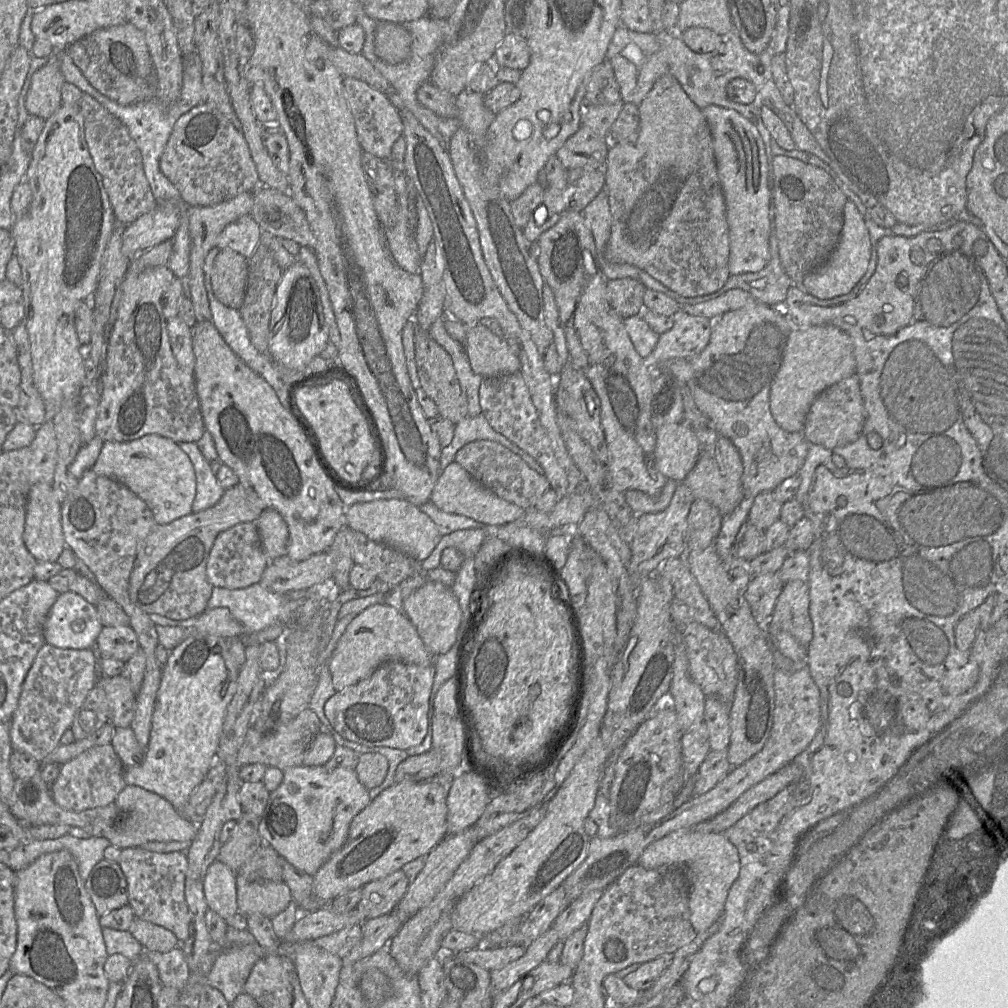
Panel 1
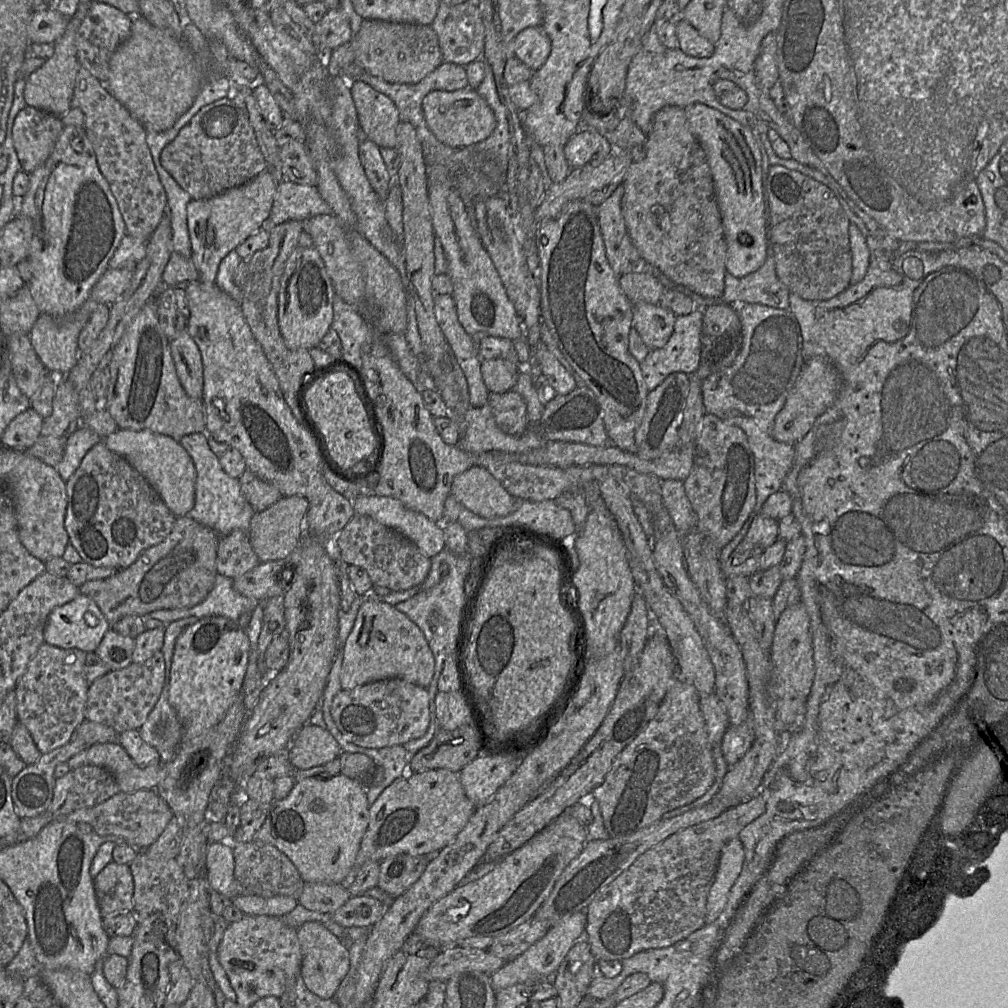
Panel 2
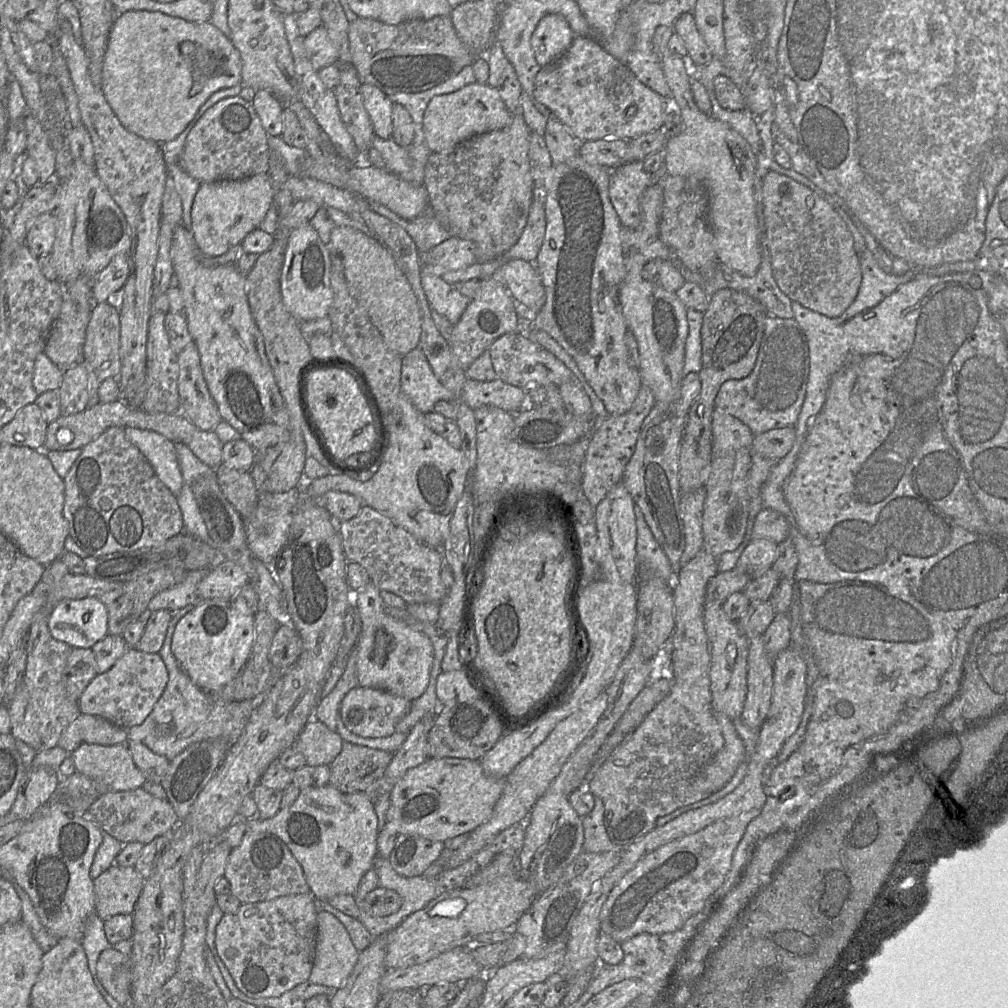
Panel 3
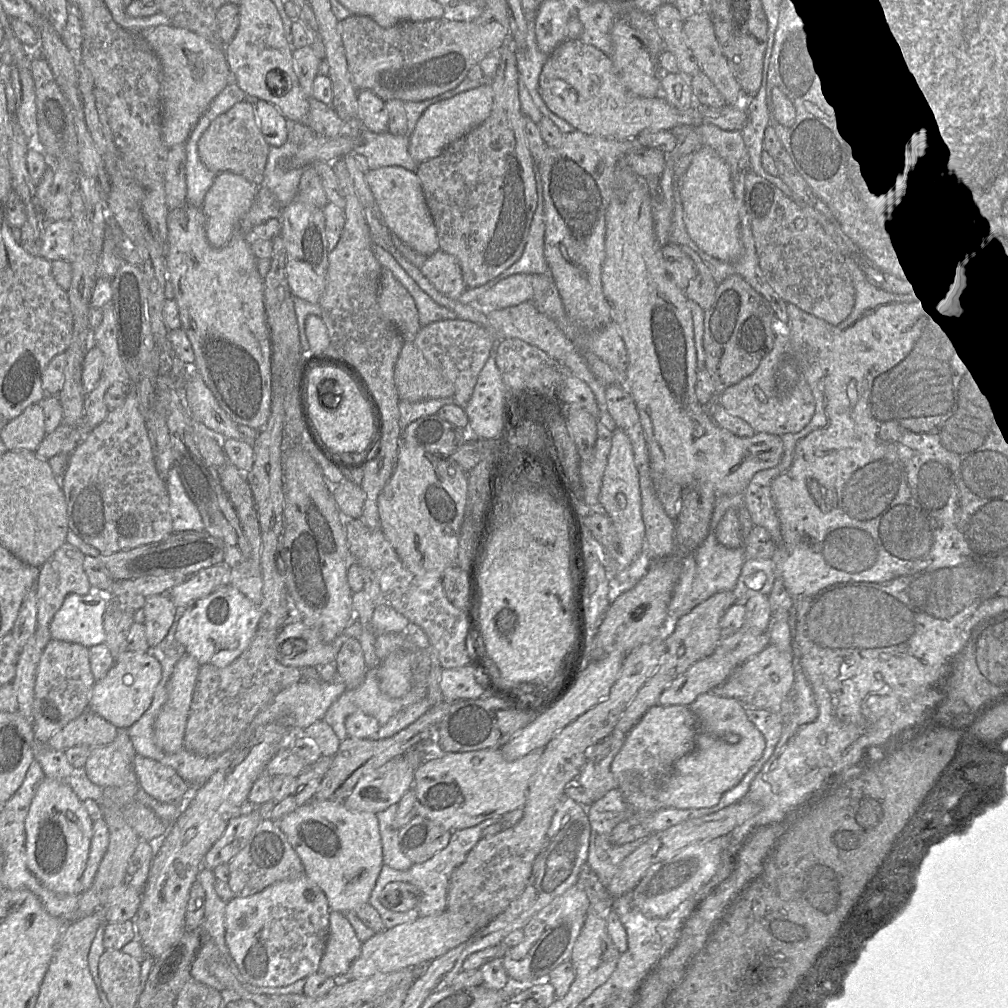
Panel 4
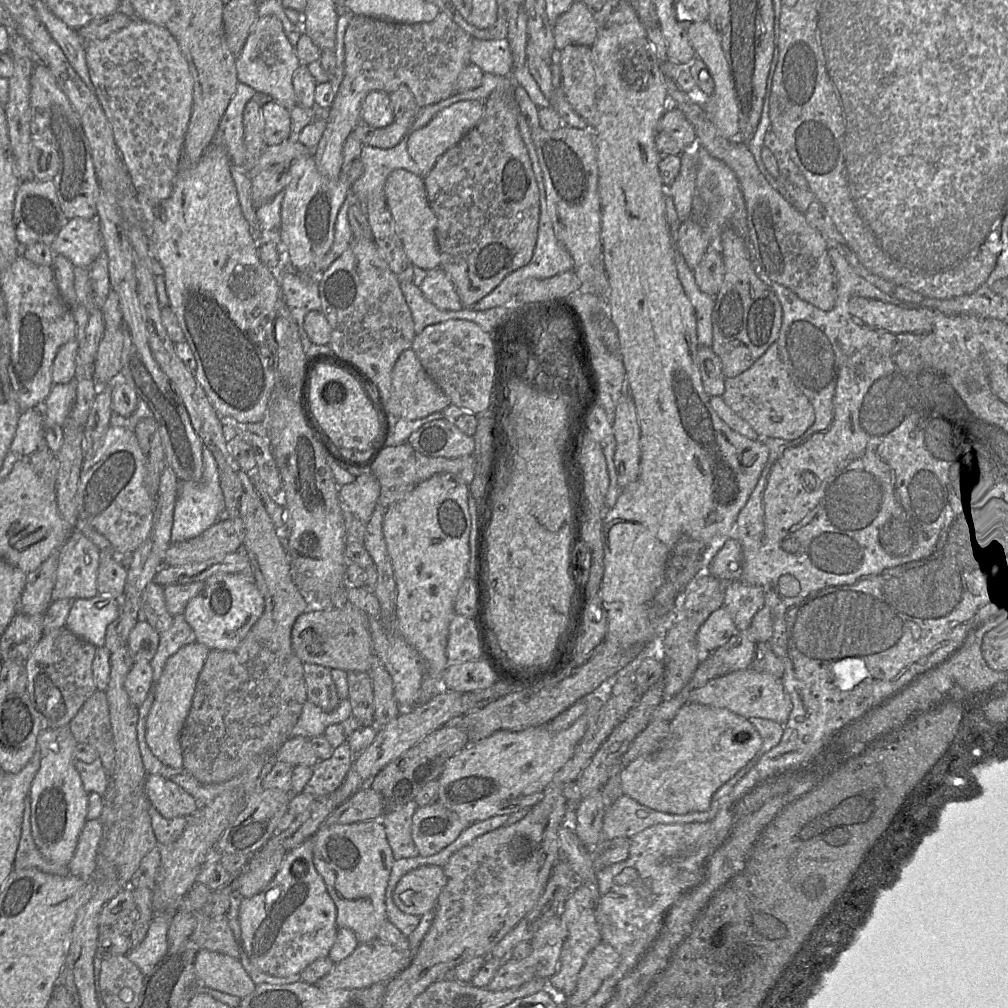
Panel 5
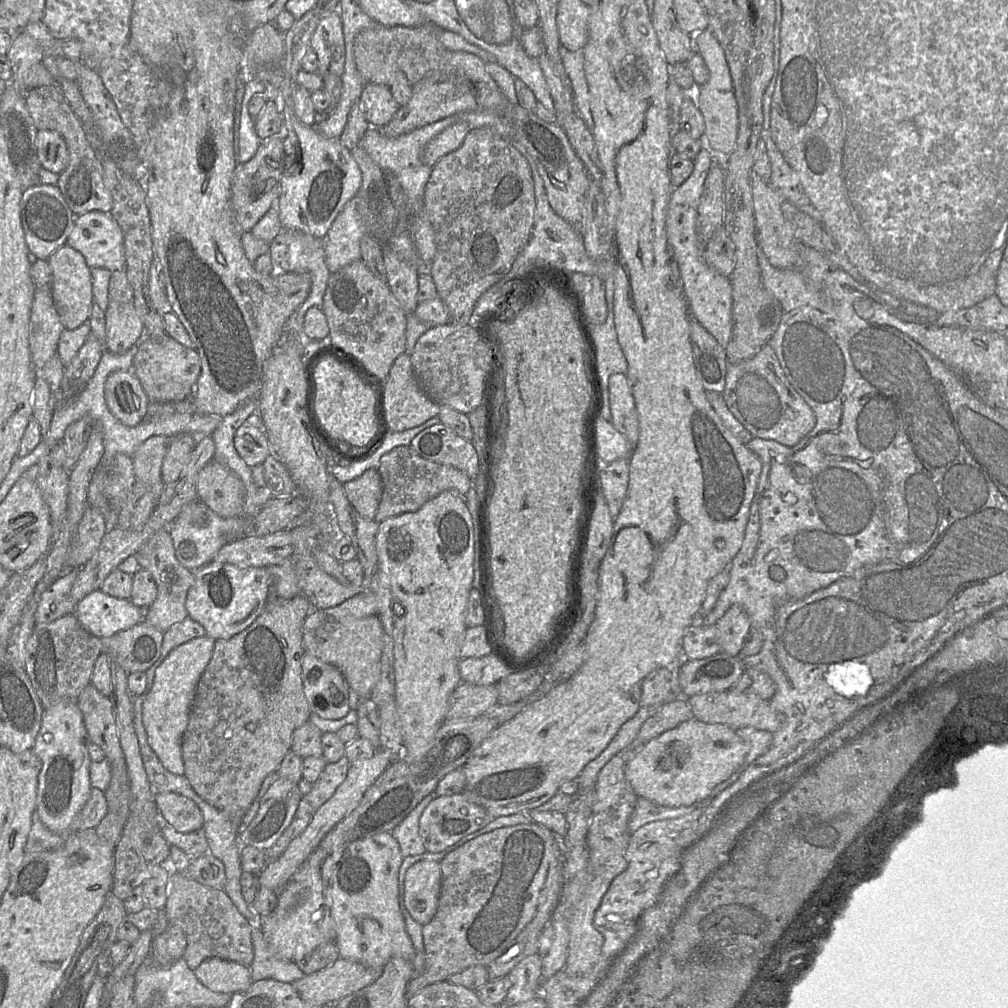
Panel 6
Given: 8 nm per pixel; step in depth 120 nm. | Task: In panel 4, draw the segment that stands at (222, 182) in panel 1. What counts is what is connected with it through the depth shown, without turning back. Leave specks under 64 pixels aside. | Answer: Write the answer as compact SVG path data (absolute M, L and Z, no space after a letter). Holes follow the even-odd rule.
M244 100L216 117L198 140L198 153L205 166L215 172L232 172L255 185L264 177L269 145L261 133L255 106Z

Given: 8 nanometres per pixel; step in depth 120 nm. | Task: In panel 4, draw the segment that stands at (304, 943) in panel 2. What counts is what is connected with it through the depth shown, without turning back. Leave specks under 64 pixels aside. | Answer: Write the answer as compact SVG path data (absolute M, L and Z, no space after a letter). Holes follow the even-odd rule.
M331 910L329 924L330 931L318 971L329 977L344 979L361 952L362 942L343 913Z

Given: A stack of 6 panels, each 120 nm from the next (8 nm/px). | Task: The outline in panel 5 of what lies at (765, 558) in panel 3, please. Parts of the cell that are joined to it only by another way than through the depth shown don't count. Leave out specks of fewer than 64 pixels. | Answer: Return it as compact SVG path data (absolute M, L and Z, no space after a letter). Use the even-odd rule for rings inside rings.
M741 579L727 582L723 607L731 615L737 631L747 630L755 614L764 606L763 591Z

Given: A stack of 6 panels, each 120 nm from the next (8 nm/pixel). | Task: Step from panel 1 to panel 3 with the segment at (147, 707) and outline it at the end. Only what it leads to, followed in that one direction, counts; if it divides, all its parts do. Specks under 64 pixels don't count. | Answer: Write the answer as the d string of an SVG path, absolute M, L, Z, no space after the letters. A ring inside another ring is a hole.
M119 426L109 427L97 438L82 448L82 452L75 460L64 478L65 500L63 515L69 526L69 535L89 556L102 556L117 552L135 551L157 547L171 537L183 532L183 517L176 496L160 481L154 469L141 453L125 436L125 428Z

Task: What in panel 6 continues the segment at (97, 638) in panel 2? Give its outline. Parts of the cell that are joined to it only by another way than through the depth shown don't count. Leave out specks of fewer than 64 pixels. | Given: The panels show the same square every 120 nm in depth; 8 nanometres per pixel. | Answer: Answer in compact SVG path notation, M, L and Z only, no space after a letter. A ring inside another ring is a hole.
M97 589L80 600L74 611L80 624L98 638L110 637L144 620L139 608Z

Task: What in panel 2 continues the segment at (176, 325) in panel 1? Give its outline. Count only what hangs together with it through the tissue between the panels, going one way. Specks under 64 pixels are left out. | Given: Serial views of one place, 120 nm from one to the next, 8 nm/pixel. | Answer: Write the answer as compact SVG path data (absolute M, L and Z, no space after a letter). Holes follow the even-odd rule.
M187 331L169 340L172 359L186 393L198 400L203 397L203 363L198 346Z

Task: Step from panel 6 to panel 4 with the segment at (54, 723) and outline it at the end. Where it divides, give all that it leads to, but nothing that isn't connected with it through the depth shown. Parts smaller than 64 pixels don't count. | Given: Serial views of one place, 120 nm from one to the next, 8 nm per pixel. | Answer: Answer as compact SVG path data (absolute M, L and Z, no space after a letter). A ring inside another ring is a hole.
M45 777L39 784L31 801L25 819L25 848L27 867L31 873L48 889L68 895L79 896L81 889L80 879L85 870L93 836L93 821L82 802L70 786L58 780Z

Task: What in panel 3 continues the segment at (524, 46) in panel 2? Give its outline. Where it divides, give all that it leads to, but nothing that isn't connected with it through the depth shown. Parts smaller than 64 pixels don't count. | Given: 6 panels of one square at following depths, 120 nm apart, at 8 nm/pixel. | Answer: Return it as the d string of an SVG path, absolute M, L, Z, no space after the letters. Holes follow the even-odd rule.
M559 14L544 16L531 36L531 47L537 63L544 67L570 46L575 35L565 18Z

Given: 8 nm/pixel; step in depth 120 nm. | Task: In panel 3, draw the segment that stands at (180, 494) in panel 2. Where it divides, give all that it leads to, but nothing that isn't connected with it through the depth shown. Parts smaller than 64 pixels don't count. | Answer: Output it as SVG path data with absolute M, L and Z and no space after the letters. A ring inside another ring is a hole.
M125 427L126 438L148 460L160 481L176 496L183 484L175 443L164 435L135 427Z

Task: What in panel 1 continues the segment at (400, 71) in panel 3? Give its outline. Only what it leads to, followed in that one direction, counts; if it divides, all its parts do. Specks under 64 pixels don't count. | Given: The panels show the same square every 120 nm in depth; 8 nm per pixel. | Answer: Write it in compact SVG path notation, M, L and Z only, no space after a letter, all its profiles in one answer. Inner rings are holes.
M378 22L375 29L374 49L385 63L399 64L411 51L411 35L404 25Z

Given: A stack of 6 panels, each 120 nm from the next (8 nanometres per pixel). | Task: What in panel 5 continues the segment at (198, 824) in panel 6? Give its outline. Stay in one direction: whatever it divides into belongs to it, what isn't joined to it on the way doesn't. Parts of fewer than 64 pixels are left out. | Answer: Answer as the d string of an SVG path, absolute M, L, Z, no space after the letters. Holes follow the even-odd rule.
M158 774L146 775L145 793L149 802L166 819L189 817L198 810L192 795Z

